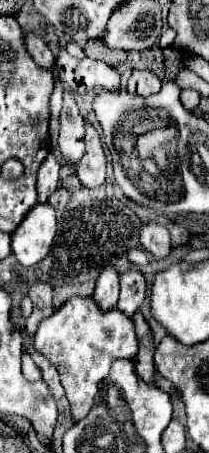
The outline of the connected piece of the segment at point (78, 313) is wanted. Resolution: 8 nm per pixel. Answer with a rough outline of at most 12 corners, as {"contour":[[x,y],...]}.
{"contour":[[75,296],[33,348],[57,368],[71,420],[89,414],[111,362],[133,360],[133,320]]}

